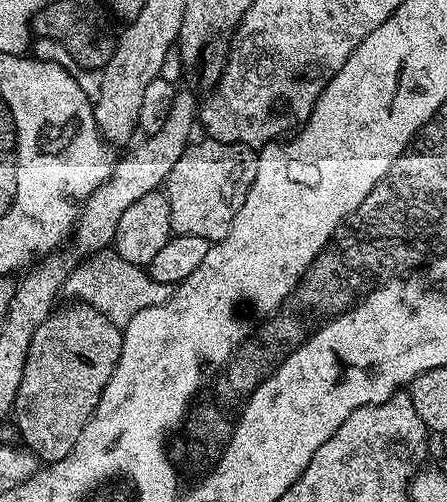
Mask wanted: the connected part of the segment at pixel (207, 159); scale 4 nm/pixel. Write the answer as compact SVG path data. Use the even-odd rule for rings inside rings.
M193 140L170 171L162 192L170 203L173 234L194 235L209 243L221 241L234 223L234 215L246 203L246 195L258 171L258 153L251 145Z

